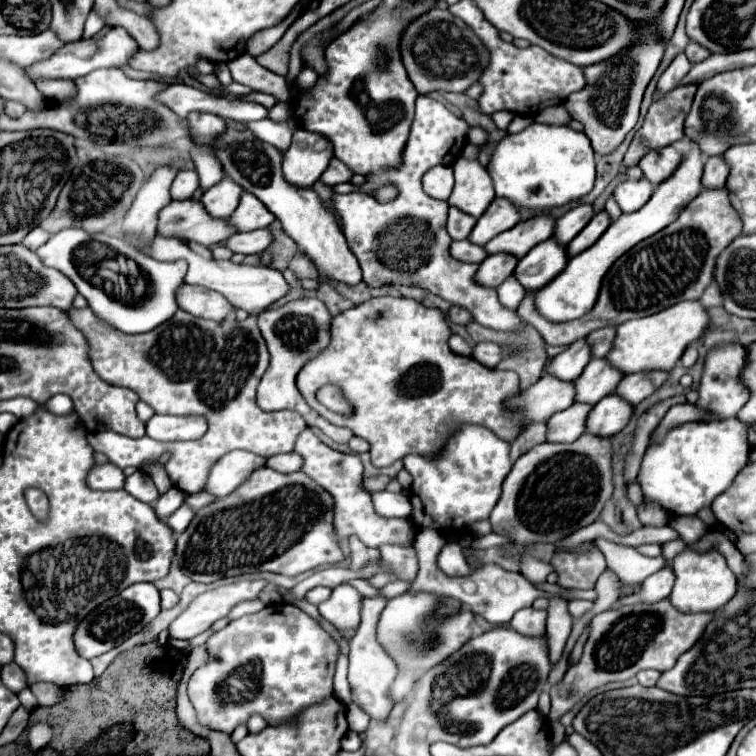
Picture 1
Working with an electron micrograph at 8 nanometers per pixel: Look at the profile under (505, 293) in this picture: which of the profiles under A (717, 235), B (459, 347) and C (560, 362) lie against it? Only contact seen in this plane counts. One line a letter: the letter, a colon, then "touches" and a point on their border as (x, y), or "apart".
A: touches (521, 301)
B: apart
C: apart

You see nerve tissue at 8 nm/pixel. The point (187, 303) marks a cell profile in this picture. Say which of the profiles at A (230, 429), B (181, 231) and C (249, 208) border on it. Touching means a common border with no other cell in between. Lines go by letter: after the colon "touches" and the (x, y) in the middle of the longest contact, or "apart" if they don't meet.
A: touches (204, 318)
B: apart
C: apart

